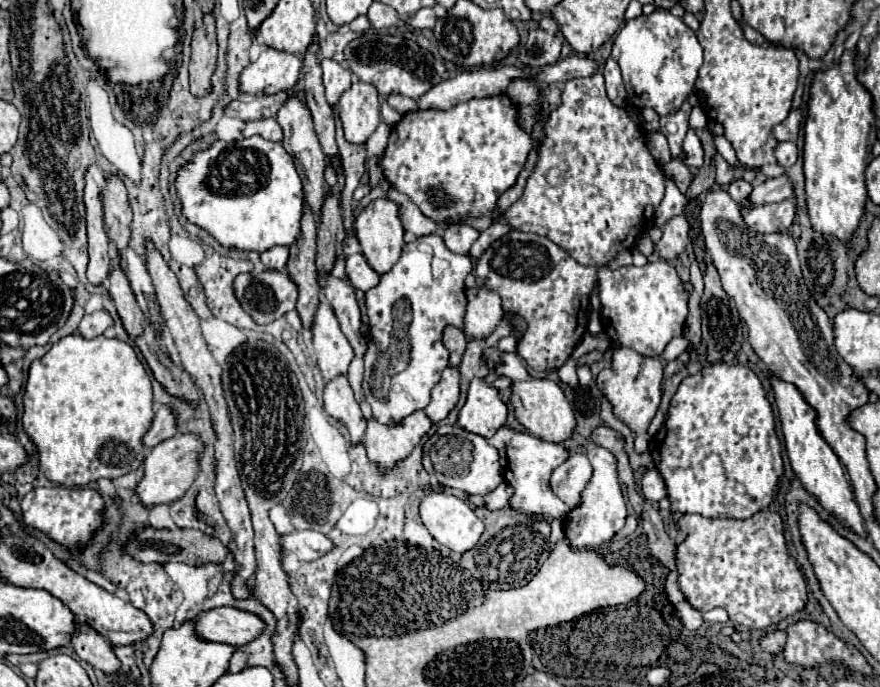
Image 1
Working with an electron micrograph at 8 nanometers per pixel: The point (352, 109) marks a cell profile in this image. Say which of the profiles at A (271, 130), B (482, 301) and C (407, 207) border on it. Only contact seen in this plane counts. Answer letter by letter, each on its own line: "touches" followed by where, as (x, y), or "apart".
A: apart
B: apart
C: apart

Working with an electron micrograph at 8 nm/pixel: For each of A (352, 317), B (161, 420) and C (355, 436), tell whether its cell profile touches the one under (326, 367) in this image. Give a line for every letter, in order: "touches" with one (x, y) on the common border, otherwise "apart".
A: touches (343, 333)
B: apart
C: touches (337, 376)

